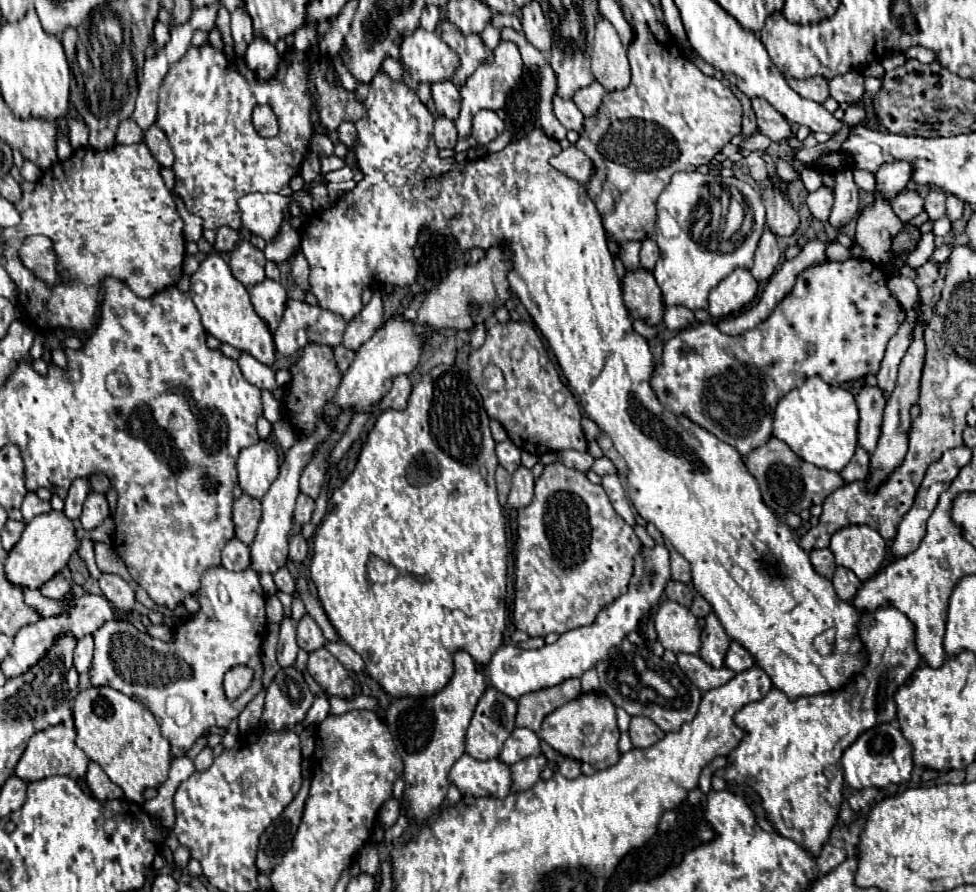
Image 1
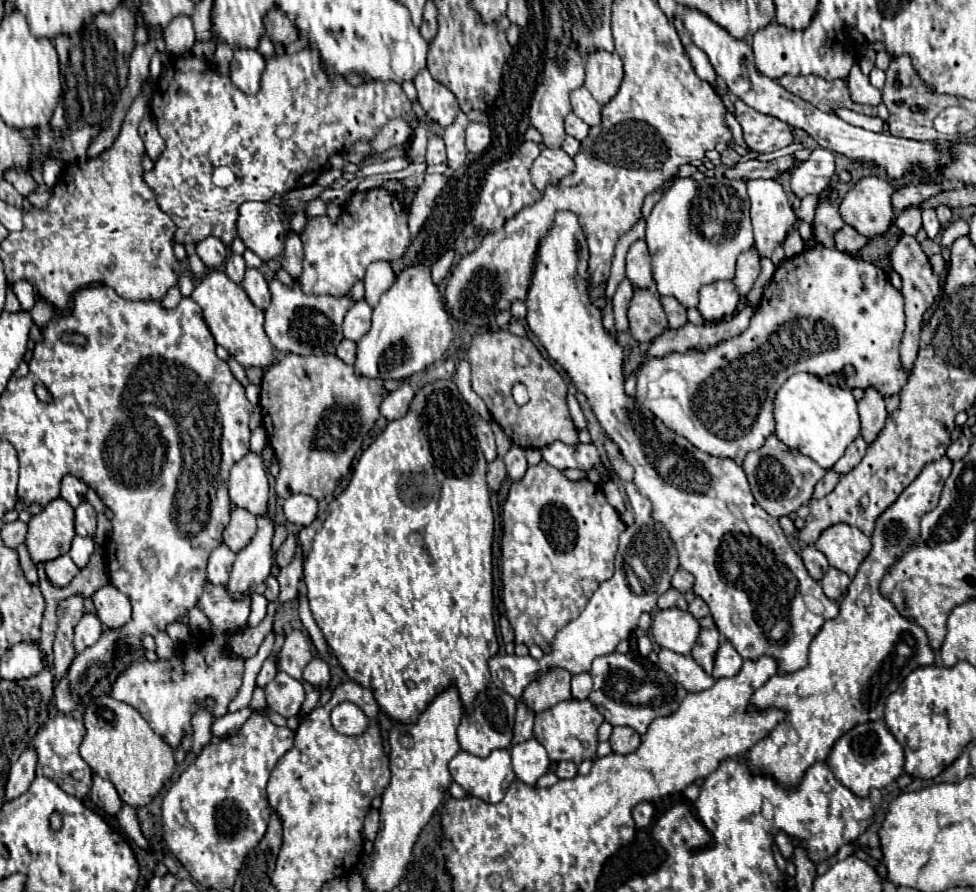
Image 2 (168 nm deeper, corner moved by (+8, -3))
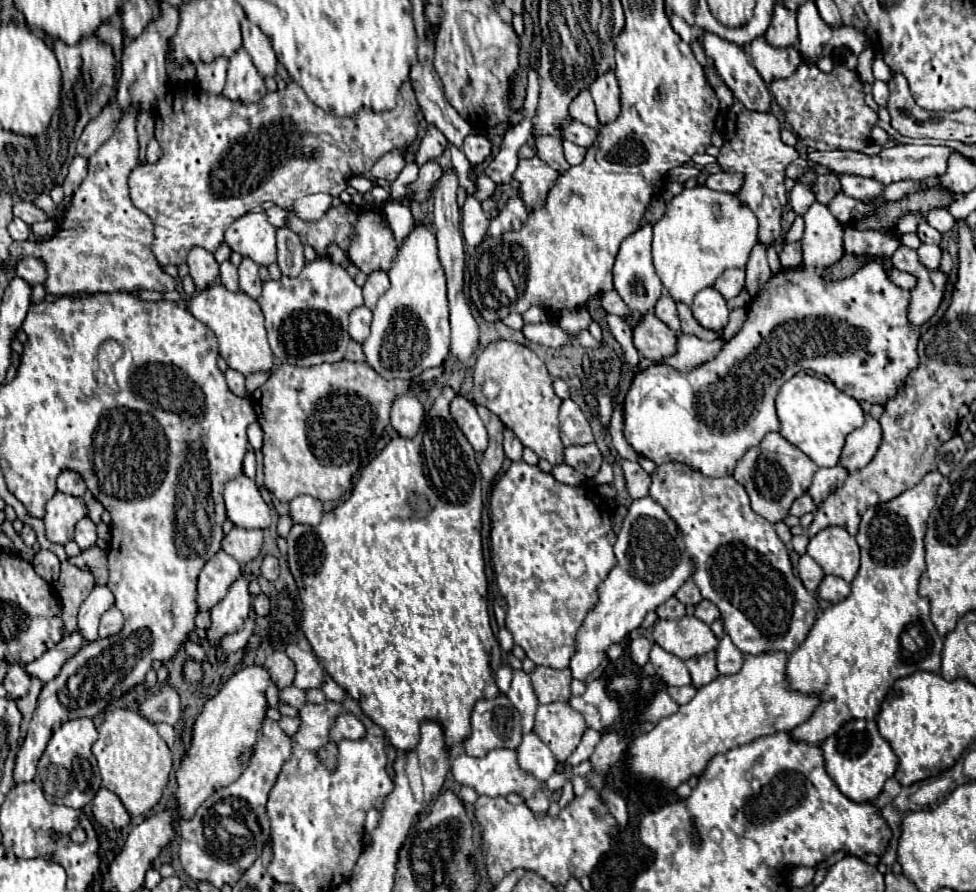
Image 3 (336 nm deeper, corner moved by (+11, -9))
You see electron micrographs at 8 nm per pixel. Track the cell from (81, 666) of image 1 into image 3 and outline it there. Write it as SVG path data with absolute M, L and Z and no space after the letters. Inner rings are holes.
M96 586L88 598L82 602L78 612L78 628L82 630L82 636L86 642L92 642L98 638L98 622L100 616L114 606L114 594L108 586Z

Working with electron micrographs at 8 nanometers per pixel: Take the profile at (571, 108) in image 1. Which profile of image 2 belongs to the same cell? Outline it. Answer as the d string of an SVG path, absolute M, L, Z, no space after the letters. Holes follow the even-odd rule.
M569 112L569 114L565 116L565 132L567 132L569 136L577 138L577 140L583 140L583 138L587 136L587 132L589 132L589 126L587 126L581 118L577 118L573 112Z

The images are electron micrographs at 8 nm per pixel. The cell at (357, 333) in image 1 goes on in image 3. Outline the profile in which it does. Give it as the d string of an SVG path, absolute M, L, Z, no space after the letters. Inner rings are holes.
M366 306L354 308L350 314L350 326L348 326L350 338L356 342L364 342L370 334L370 322L372 322L372 312Z

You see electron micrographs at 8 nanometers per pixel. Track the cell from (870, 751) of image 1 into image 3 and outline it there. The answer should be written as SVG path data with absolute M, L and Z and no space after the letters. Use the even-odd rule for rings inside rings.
M850 720L838 732L828 736L822 742L826 772L838 790L854 802L872 802L888 778L894 776L898 758L892 752L890 744L880 736L874 720Z

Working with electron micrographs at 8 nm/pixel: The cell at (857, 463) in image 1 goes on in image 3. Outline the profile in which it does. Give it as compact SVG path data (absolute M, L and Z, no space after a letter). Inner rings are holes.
M804 494L804 496L800 496L800 498L796 498L794 500L794 504L790 506L790 510L788 510L788 514L790 516L802 516L802 514L806 514L806 512L814 512L816 510L816 506L814 506L814 502L812 502L812 498L808 496L808 494Z

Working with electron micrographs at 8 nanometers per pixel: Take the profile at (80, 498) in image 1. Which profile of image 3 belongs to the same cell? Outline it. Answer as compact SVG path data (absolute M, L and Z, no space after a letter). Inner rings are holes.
M62 470L56 480L56 486L60 492L74 494L74 496L84 496L84 492L86 492L86 484L84 484L82 476L72 470Z

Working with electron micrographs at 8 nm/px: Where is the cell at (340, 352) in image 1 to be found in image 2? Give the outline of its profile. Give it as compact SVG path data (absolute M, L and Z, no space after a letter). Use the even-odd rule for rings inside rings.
M343 340L343 342L337 346L337 356L339 356L345 364L353 364L353 362L355 362L355 342Z

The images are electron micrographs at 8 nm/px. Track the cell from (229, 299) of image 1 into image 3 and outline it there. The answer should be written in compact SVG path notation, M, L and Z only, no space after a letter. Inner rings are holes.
M222 284L208 286L206 290L194 294L190 300L186 300L186 308L192 312L192 316L200 322L204 322L218 338L218 350L220 356L226 360L226 364L234 370L238 370L244 376L250 376L254 372L270 372L274 366L274 356L270 350L270 344L266 340L266 328L264 328L264 314L254 298L240 292L228 292Z

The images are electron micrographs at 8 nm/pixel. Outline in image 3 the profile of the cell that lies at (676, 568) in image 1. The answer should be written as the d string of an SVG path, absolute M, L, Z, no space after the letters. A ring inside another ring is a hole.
M688 580L688 582L676 592L676 598L678 598L682 604L692 604L692 606L696 606L696 604L702 602L702 594L700 594L698 586L696 586L692 580Z

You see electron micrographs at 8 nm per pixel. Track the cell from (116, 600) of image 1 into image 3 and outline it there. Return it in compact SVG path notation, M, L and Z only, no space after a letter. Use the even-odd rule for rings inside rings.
M110 608L108 612L102 614L100 618L100 628L98 628L98 636L100 638L108 638L108 636L114 636L122 630L124 626L124 618L120 614L118 608Z

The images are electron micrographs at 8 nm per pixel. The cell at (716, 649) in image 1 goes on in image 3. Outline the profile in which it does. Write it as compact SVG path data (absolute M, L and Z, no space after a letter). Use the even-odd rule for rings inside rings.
M708 652L704 656L696 656L686 660L686 668L692 676L692 686L700 688L708 682L712 682L718 676L718 668L716 668L716 654Z

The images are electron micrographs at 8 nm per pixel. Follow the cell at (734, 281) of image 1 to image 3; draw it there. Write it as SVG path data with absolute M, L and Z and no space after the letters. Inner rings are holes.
M704 288L696 294L692 306L690 306L694 318L698 324L706 330L720 332L728 324L728 306L722 294L718 294L714 288Z

